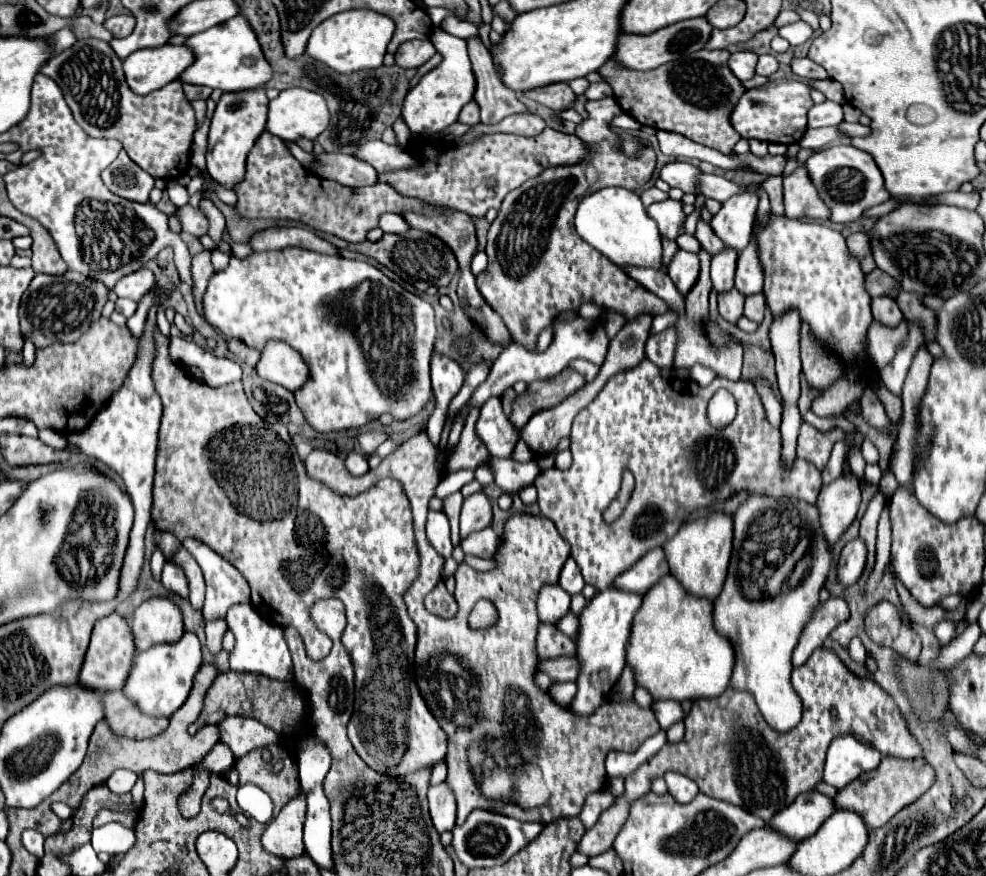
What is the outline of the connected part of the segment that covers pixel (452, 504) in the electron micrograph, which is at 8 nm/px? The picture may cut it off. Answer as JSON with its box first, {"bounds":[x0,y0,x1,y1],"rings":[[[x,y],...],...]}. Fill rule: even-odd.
{"bounds":[444,493,462,545],"rings":[[[452,493],[450,497],[444,499],[444,513],[450,521],[450,527],[452,527],[452,543],[458,545],[460,543],[460,537],[458,537],[458,515],[460,515],[460,507],[462,507],[462,493]]]}

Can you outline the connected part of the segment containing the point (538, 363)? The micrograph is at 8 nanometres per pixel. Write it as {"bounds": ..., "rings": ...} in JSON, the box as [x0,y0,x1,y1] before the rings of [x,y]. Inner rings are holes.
{"bounds":[446,317,608,423],"rings":[[[576,317],[568,323],[558,323],[556,325],[556,333],[554,333],[554,341],[552,345],[544,351],[544,353],[534,353],[534,351],[528,351],[524,349],[522,345],[515,341],[510,344],[510,347],[506,347],[500,357],[494,361],[490,373],[488,373],[488,379],[484,383],[480,383],[476,387],[476,391],[472,393],[472,397],[468,399],[468,403],[456,411],[452,417],[446,417],[446,423],[454,423],[456,415],[462,415],[466,417],[470,407],[480,407],[484,405],[490,397],[500,397],[506,389],[510,389],[516,381],[524,381],[524,383],[530,383],[534,379],[548,379],[548,377],[554,377],[558,375],[562,369],[566,369],[570,365],[570,361],[574,359],[586,359],[586,361],[592,361],[596,365],[602,365],[604,361],[604,353],[608,351],[608,337],[604,333],[604,327],[600,325],[600,321],[588,321],[588,319],[582,319],[582,317]]]}

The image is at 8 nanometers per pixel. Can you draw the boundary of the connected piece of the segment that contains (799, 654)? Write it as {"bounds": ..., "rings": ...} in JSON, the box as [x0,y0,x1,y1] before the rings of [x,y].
{"bounds":[792,599,848,667],"rings":[[[832,599],[830,611],[820,611],[820,603],[814,609],[810,621],[804,625],[798,645],[792,653],[792,665],[800,667],[810,657],[810,653],[824,643],[824,639],[832,633],[836,625],[840,625],[844,619],[848,619],[848,605],[844,599]]]}

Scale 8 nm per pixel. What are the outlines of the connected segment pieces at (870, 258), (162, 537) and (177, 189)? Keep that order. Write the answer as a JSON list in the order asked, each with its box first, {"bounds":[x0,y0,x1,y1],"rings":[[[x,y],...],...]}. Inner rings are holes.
[{"bounds":[846,233,876,273],"rings":[[[852,233],[846,241],[848,241],[848,249],[860,259],[864,273],[870,273],[876,267],[876,263],[874,263],[874,255],[872,255],[868,233]]]},{"bounds":[154,531,180,559],"rings":[[[154,531],[154,543],[162,549],[166,559],[172,559],[176,549],[180,549],[180,541],[170,531]]]},{"bounds":[166,179,188,207],"rings":[[[168,179],[168,181],[166,181],[166,191],[168,191],[170,199],[172,199],[178,207],[188,203],[188,191],[186,191],[186,187],[180,185],[176,179]]]}]

